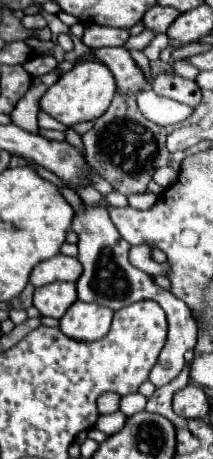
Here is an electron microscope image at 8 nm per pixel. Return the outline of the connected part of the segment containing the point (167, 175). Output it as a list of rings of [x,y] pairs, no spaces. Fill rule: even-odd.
[[[164,166],[164,168],[158,168],[156,174],[154,174],[154,182],[158,182],[160,186],[168,188],[170,184],[174,184],[178,180],[178,170],[172,168],[172,166]]]

